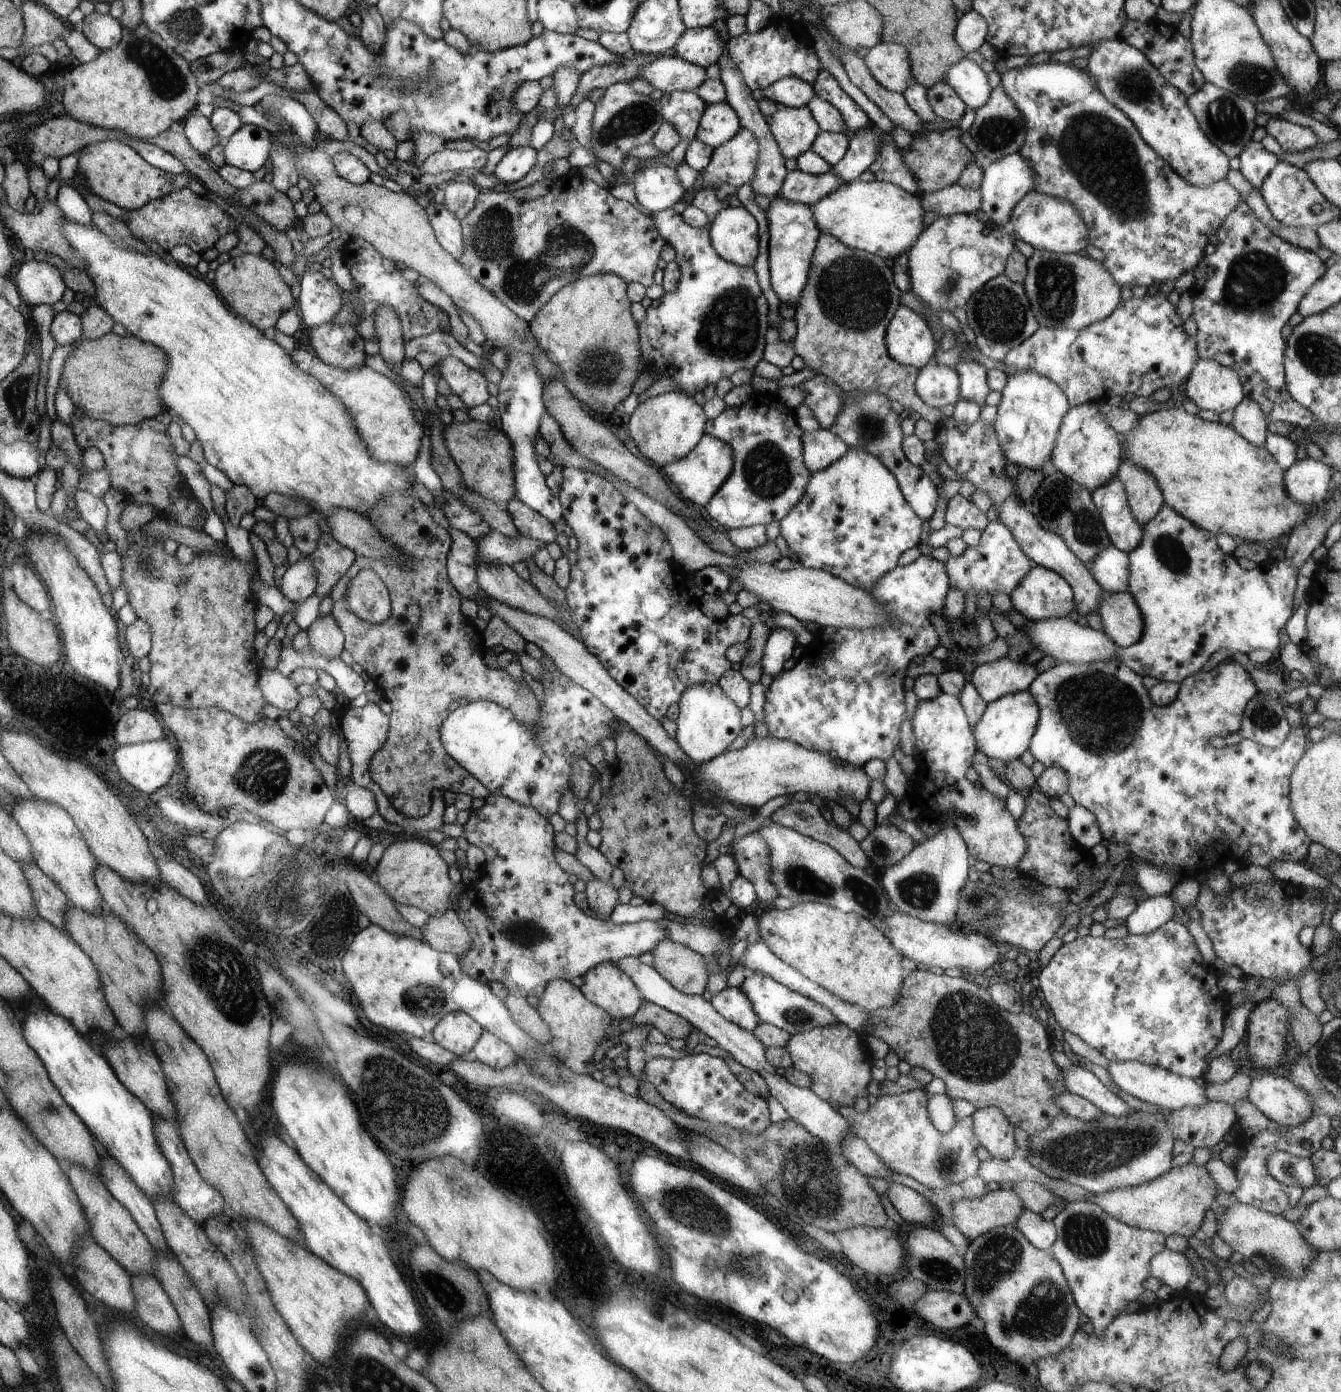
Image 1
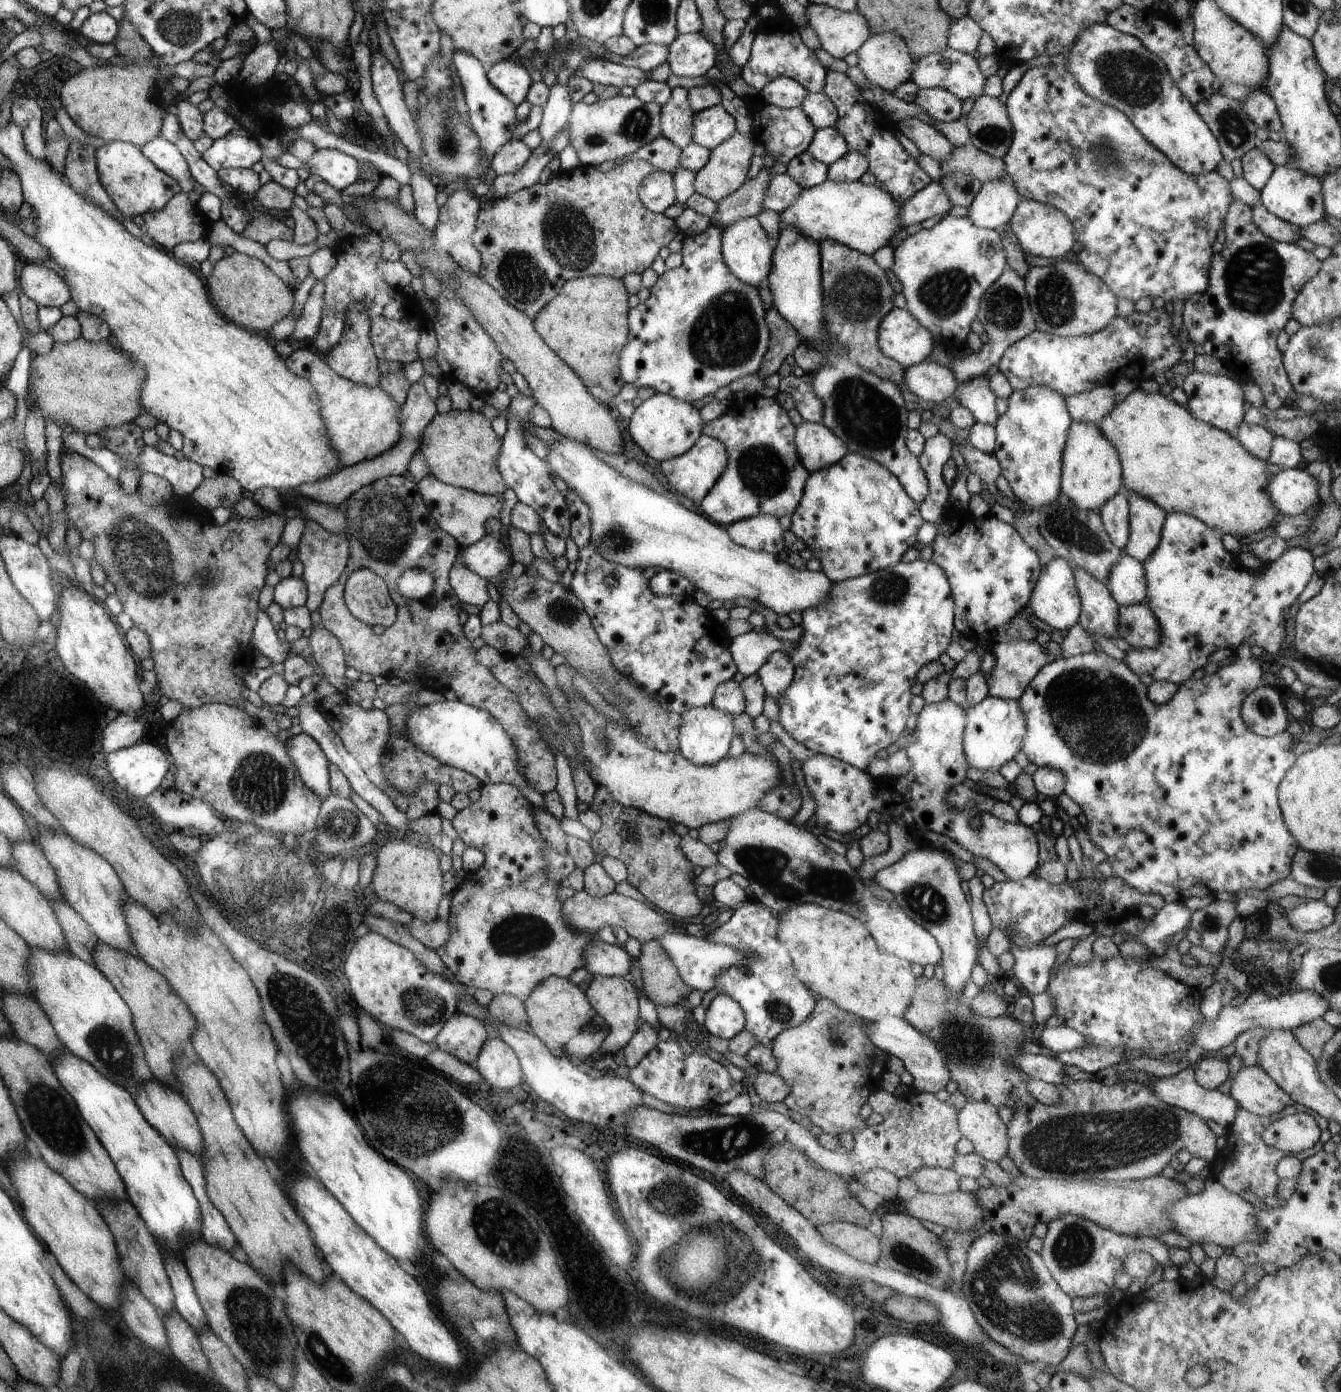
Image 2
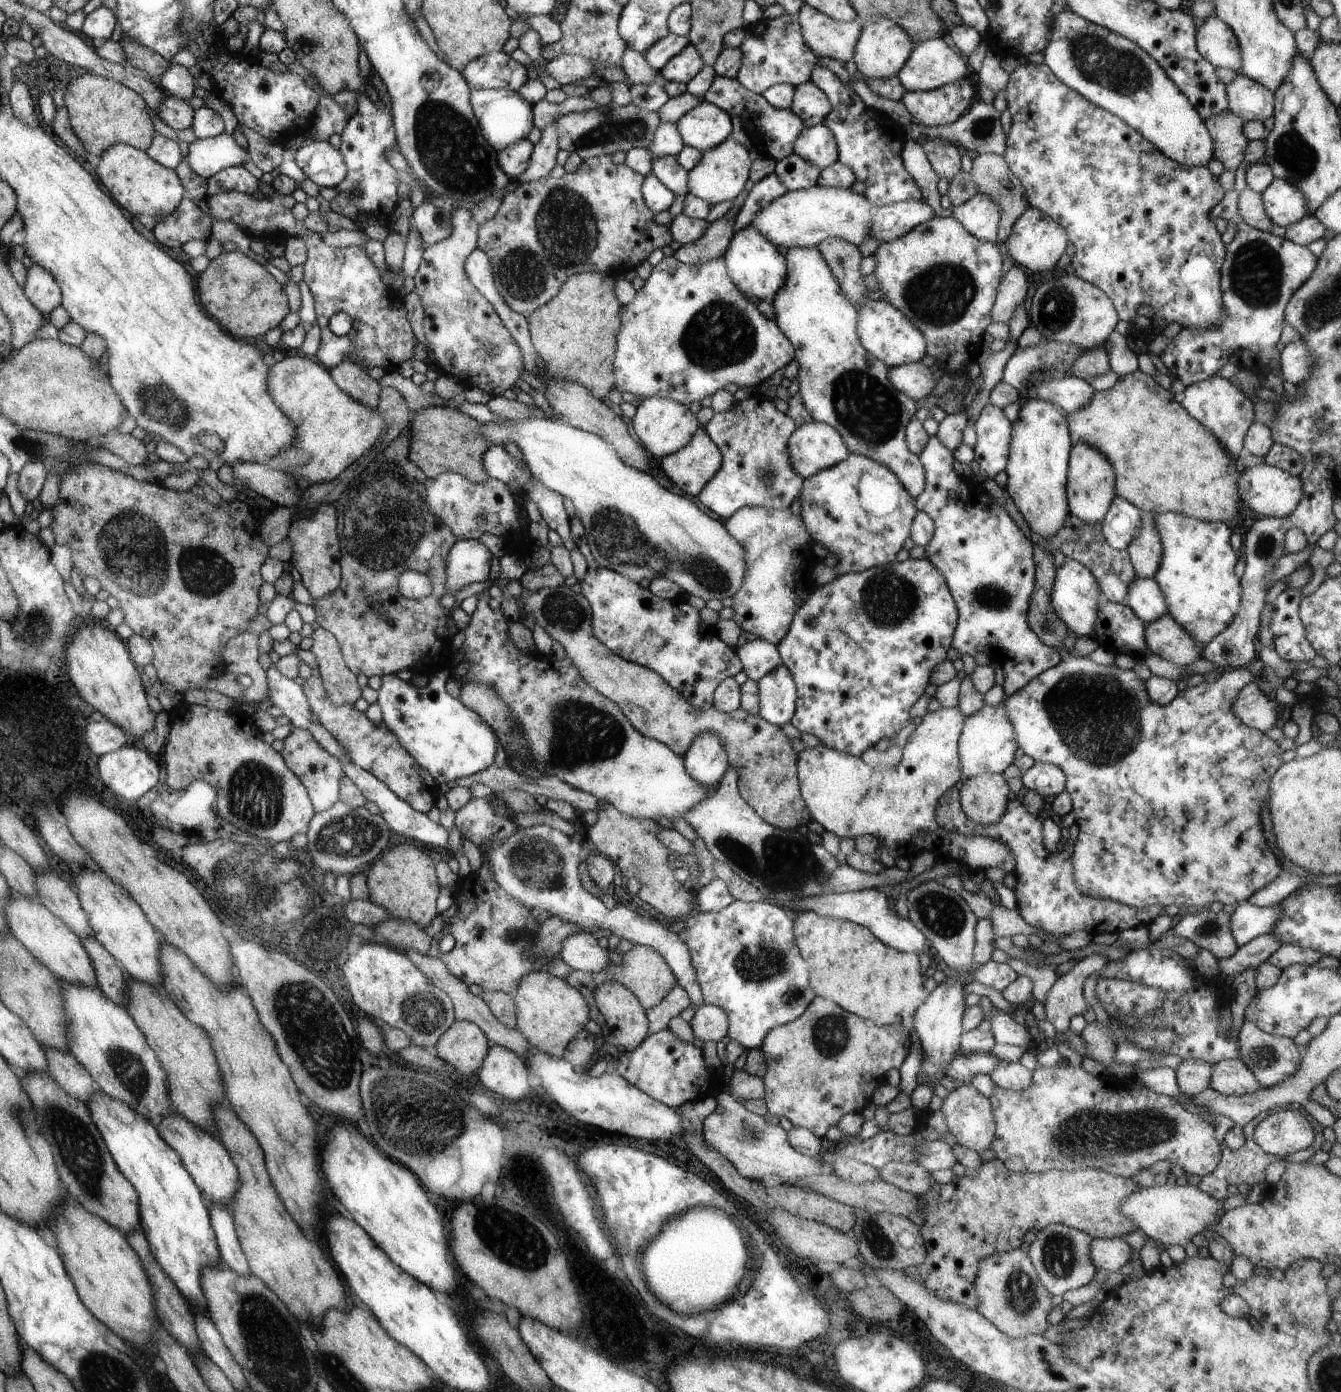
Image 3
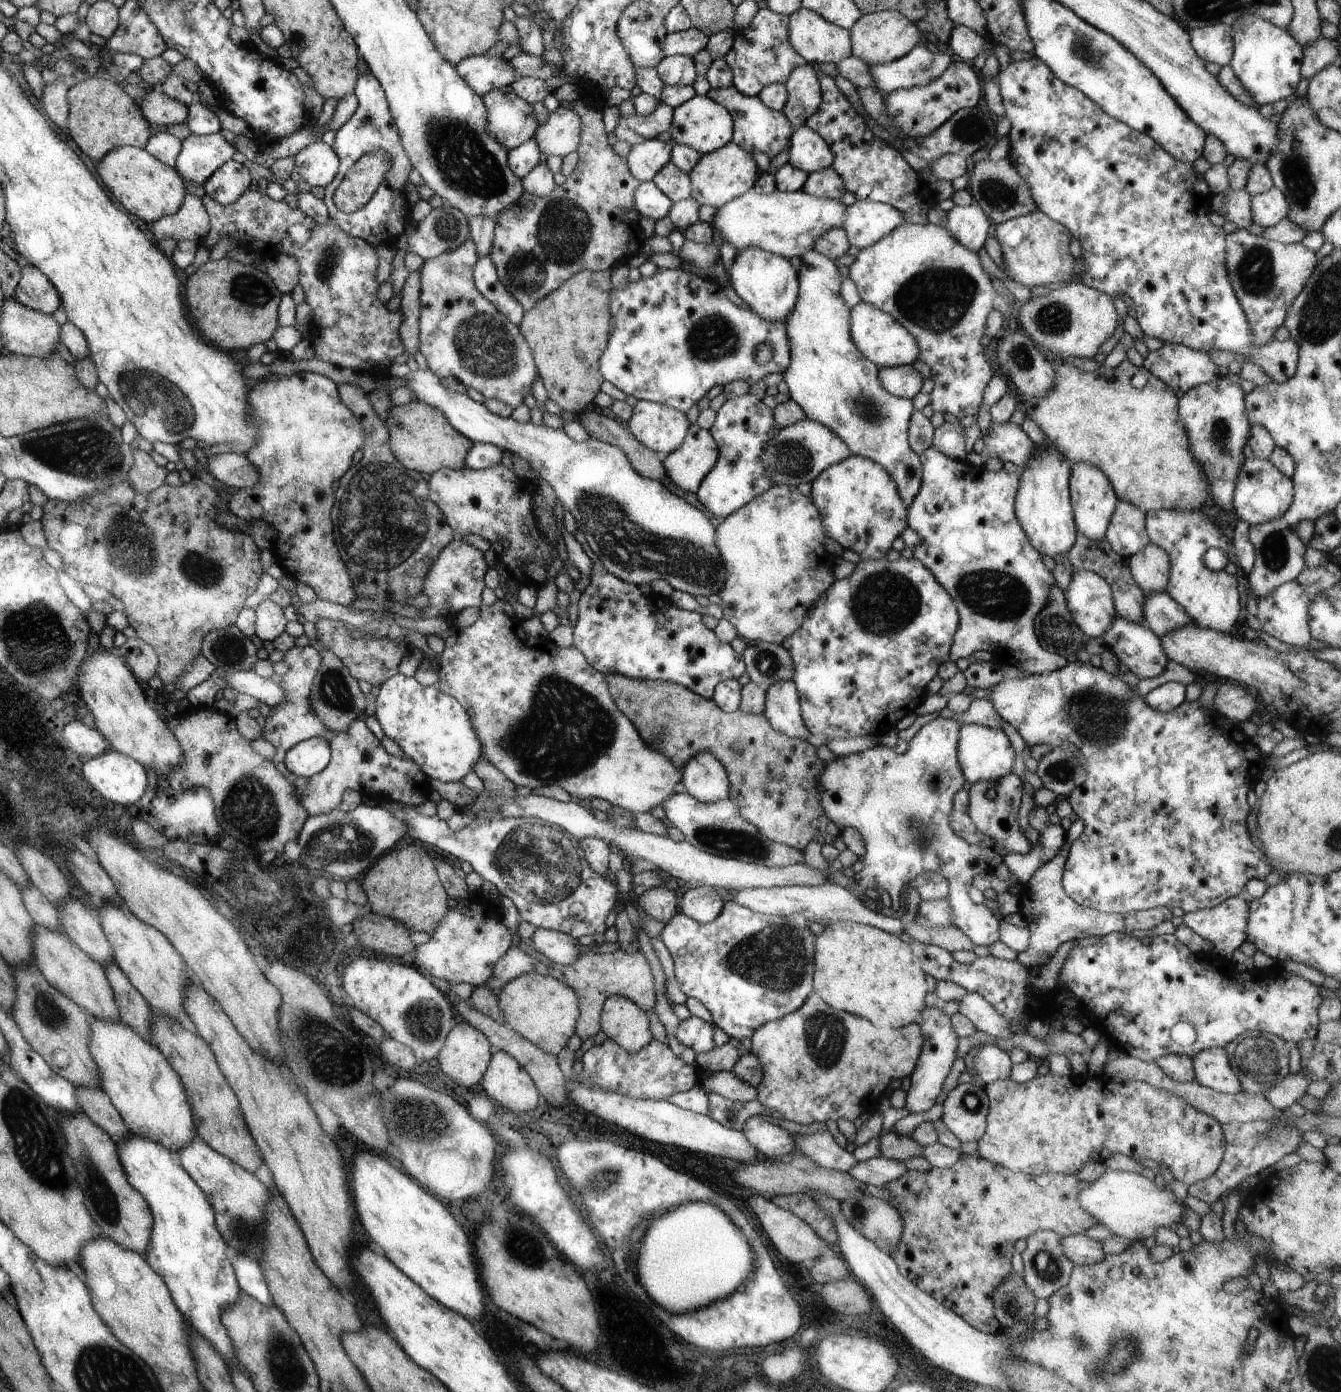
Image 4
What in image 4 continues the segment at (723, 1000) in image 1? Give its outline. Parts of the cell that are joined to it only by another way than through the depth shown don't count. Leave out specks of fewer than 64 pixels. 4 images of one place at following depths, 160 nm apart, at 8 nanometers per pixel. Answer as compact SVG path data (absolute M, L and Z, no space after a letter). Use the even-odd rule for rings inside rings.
M691 1016L683 1020L677 1028L676 1038L678 1042L689 1046L696 1054L705 1053L715 1047L714 1028L715 1023Z

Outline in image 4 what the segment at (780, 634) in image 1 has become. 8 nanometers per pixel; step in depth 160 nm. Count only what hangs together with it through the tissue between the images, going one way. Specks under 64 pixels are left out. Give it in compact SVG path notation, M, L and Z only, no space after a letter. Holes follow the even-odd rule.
M782 679L765 690L763 715L774 730L804 740L810 732L801 718L800 695L792 679Z

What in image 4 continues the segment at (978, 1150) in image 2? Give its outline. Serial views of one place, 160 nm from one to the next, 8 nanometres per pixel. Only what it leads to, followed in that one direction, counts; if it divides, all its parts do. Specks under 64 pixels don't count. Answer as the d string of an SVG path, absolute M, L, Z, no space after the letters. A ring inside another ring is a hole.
M960 1083L947 1092L941 1122L961 1142L978 1142L987 1127L989 1098L982 1087Z

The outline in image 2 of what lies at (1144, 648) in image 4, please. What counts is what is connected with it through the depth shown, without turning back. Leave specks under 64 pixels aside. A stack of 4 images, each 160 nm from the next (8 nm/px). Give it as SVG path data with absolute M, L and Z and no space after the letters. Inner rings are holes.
M1074 566L1076 588L1082 600L1082 612L1078 625L1088 633L1097 633L1105 638L1120 638L1118 636L1118 610L1120 606L1112 598L1107 584L1096 580L1086 570Z

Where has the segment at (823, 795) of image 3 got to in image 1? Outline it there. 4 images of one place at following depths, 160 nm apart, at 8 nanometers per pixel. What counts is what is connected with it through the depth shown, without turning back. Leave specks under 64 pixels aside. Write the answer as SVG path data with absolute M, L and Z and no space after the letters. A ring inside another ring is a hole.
M940 693L933 699L920 701L912 717L912 728L919 752L918 766L908 780L907 791L900 802L909 801L918 808L920 817L932 822L954 821L973 860L1016 868L1021 876L1019 862L1026 854L1027 844L1006 802L984 786L978 787L966 779L966 770L973 763L977 744L960 699L950 693ZM967 816L968 820L964 818Z

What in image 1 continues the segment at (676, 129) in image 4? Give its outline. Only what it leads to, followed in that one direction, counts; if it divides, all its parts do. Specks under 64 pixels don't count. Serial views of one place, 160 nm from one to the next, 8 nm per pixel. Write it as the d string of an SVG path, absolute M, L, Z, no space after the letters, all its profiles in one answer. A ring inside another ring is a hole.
M725 100L708 104L699 122L695 138L715 149L731 140L742 128L742 121L735 109Z

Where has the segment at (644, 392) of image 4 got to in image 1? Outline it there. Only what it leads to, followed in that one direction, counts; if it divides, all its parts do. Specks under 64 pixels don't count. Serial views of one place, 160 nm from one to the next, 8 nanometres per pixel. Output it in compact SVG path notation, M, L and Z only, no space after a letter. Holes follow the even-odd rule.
M672 207L652 213L651 219L655 222L659 235L677 252L675 261L678 263L681 279L673 293L664 293L645 309L646 314L640 323L645 366L640 367L640 375L652 373L657 378L673 378L684 393L694 396L708 384L729 378L741 368L746 368L751 373L756 363L763 359L763 350L769 340L769 306L755 270L724 259L711 245L710 230L684 222L682 214Z

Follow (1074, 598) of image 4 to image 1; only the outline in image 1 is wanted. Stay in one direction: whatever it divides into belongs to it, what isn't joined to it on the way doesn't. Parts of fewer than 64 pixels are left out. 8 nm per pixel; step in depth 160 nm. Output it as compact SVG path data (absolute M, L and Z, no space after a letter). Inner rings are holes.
M1034 565L1009 594L1013 608L1028 621L1066 617L1075 606L1072 587L1056 571Z

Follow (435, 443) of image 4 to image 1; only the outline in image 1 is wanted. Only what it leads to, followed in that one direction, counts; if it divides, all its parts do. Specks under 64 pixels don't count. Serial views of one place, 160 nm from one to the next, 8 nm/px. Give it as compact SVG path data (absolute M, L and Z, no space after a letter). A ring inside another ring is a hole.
M470 420L468 423L452 422L443 434L452 460L457 464L464 484L484 498L505 507L517 494L516 458L511 439L498 426Z

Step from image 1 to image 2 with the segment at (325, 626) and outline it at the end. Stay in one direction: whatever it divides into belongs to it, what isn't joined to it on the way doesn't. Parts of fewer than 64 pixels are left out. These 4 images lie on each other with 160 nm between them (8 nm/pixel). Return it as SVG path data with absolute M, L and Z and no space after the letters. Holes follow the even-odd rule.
M324 628L313 630L308 640L311 656L323 670L326 680L336 688L338 693L346 695L346 690L353 682L345 675L347 666L340 642Z

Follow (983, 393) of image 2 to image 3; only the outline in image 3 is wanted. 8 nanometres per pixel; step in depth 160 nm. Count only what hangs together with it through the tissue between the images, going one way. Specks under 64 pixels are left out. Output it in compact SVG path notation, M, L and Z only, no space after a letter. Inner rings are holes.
M989 402L972 428L977 434L977 443L973 450L979 470L987 479L994 479L1004 470L1008 460L1012 423L999 406Z

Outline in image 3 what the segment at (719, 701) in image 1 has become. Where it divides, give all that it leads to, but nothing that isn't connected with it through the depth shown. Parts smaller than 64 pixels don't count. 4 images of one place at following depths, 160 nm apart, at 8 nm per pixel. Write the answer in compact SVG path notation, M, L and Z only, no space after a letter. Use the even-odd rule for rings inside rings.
M714 731L697 734L683 758L688 772L711 790L716 790L716 786L723 780L724 773L730 768L725 742Z

